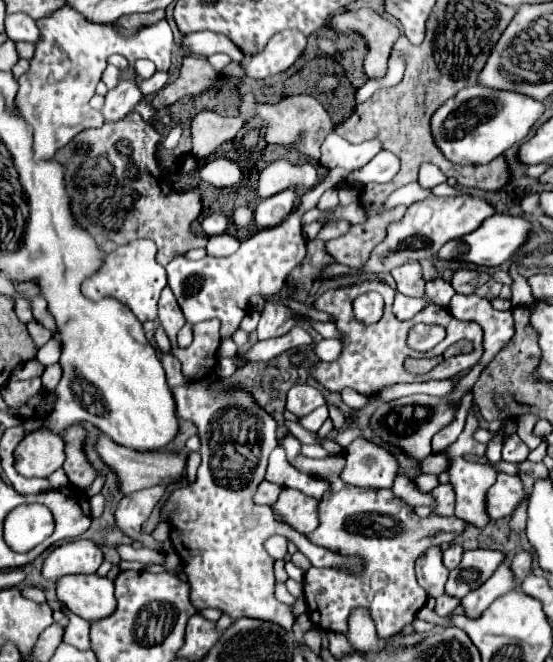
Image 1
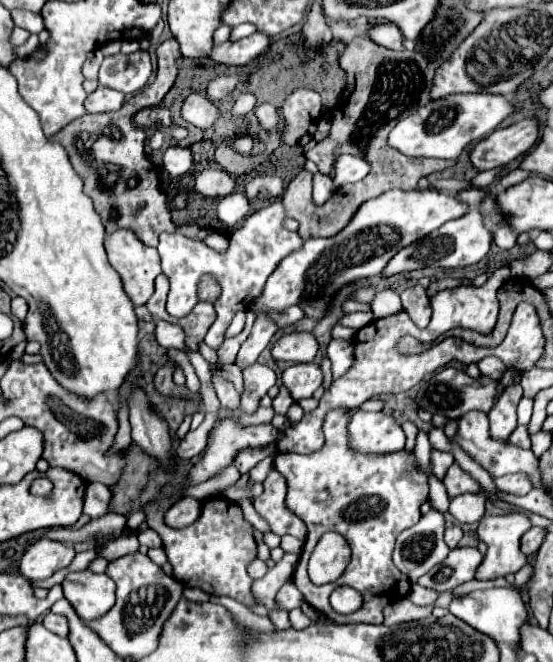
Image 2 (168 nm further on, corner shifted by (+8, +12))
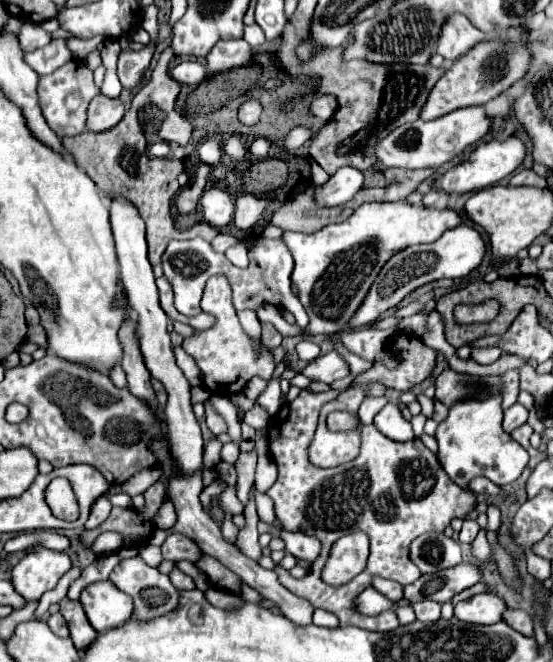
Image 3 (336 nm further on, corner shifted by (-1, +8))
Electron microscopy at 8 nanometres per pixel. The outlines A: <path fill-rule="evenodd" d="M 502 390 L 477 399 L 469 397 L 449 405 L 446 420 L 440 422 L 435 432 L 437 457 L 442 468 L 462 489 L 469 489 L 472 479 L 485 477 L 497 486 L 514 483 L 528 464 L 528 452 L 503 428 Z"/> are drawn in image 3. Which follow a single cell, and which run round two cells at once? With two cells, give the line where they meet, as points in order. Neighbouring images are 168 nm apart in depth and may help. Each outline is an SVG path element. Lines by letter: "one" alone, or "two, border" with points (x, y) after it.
A: one

